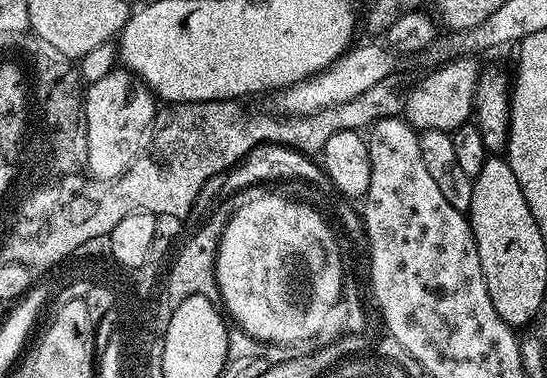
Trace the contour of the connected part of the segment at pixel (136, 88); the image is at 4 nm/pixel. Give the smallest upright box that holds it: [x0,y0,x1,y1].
[83,69,157,181]

